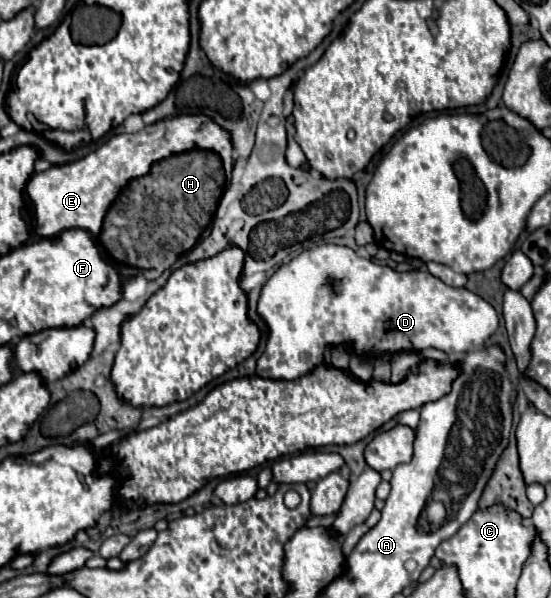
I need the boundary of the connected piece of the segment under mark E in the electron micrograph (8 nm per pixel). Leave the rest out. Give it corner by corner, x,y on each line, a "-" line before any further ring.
175,115
155,121
137,133
113,135
83,159
67,165
55,165
33,175
27,183
27,197
31,199
31,205
35,205
35,233
39,237
53,237
63,229
79,227
91,231
93,237
99,237
103,217
117,199
119,191
131,179
147,175
155,161
161,161
171,153
175,155
191,149
217,151
223,159
226,178
230,181
233,171
231,135
207,115

